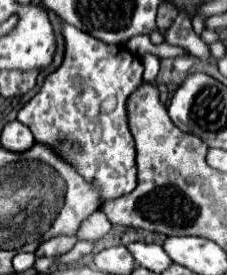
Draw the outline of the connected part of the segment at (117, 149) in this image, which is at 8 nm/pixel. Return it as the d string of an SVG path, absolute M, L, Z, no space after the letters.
M63 24L65 36L65 60L61 68L51 72L41 90L19 110L17 120L29 126L37 142L49 144L57 154L69 160L79 174L89 180L97 182L101 190L101 200L113 200L123 194L129 194L137 186L137 164L135 164L135 144L133 134L129 132L129 118L127 118L127 100L129 96L141 86L143 82L143 66L137 56L133 56L125 46L111 46L105 44L75 26Z

